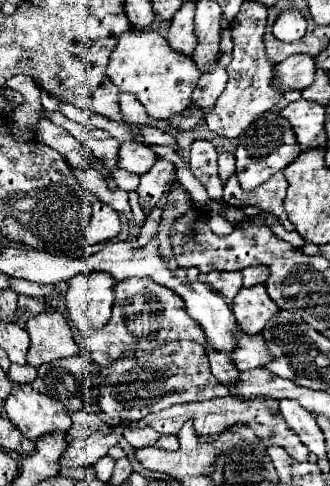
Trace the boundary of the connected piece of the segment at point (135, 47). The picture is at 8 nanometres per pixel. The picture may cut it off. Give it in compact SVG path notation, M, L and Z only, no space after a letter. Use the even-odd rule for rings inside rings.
M130 29L118 37L106 67L108 79L124 93L132 93L152 119L168 121L192 103L192 91L198 85L200 71L192 57L178 55L166 43L166 37L152 29Z

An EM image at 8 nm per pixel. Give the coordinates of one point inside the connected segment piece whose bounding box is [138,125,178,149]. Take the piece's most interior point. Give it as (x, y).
(151, 134)

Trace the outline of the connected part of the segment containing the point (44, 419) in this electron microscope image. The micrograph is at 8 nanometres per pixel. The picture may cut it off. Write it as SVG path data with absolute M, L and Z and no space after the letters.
M16 385L4 399L8 419L32 441L52 431L68 431L72 419L62 403L34 391L30 385Z

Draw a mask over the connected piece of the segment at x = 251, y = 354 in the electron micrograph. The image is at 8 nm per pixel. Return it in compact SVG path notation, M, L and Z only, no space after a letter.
M238 335L236 349L232 353L232 361L238 371L248 371L262 367L262 363L270 361L270 355L266 355L266 343L262 335Z

